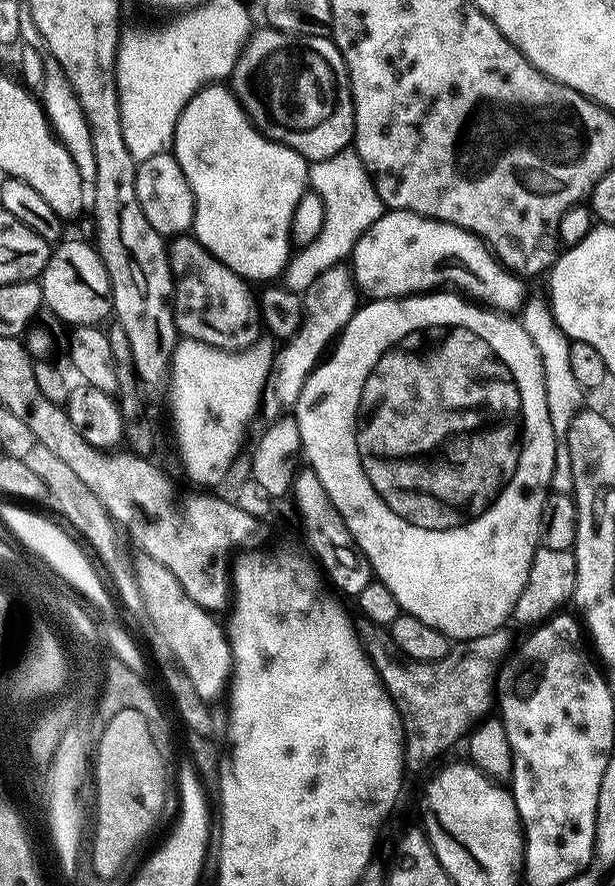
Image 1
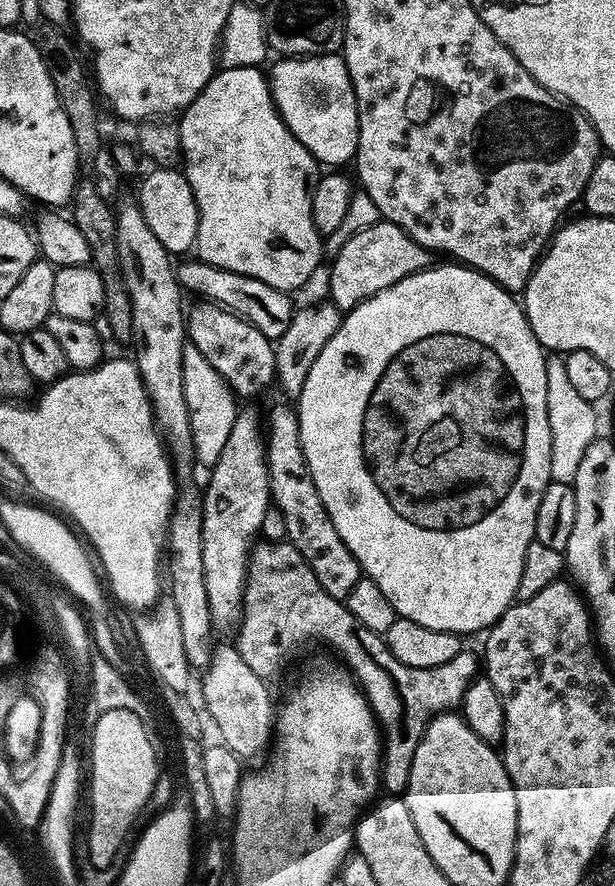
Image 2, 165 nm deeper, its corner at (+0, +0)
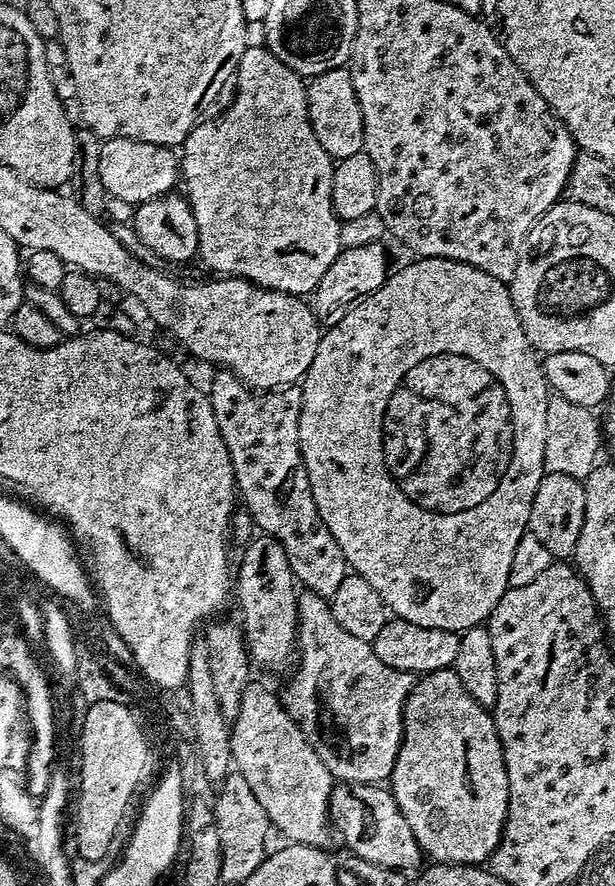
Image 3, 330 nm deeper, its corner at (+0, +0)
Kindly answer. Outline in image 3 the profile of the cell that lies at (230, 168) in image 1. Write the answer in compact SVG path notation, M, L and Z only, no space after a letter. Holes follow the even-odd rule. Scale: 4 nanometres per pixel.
M267 46L263 48L250 48L242 54L242 62L238 62L234 86L236 84L236 97L232 105L221 116L205 119L196 125L196 129L184 139L182 145L182 159L180 170L182 173L182 188L186 193L188 205L194 210L194 222L198 226L198 253L199 259L204 259L208 268L213 268L213 273L221 277L236 276L239 280L249 280L257 284L259 288L269 288L275 292L285 292L291 296L307 297L315 292L318 282L322 282L322 274L330 270L330 262L338 258L342 251L340 247L341 220L334 214L334 206L330 198L332 186L332 169L334 161L330 153L322 150L322 142L314 134L314 126L310 126L310 114L308 113L308 84L305 77L299 76L286 62L278 62L274 54Z

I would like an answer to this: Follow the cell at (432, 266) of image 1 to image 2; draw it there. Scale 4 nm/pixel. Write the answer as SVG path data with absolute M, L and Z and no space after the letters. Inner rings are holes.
M383 218L377 224L354 234L331 257L332 269L328 272L328 292L331 303L347 314L357 308L363 300L394 286L402 278L429 267L428 249L418 246L410 234L396 224Z

